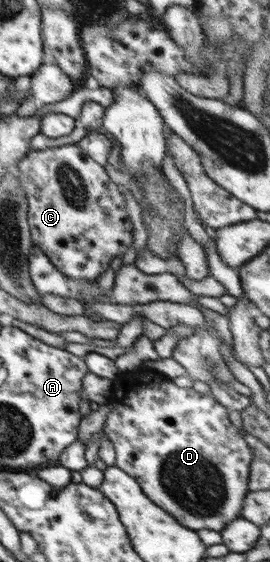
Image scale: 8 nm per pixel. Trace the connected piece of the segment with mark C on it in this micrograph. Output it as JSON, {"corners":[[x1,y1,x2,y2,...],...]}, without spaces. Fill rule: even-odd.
{"corners":[[76,144,30,151,16,167,19,169,19,185,27,195,27,219,32,242,63,275,93,281,111,267,115,257,127,253,134,243,134,229,120,187,109,178,104,166,91,159]]}

